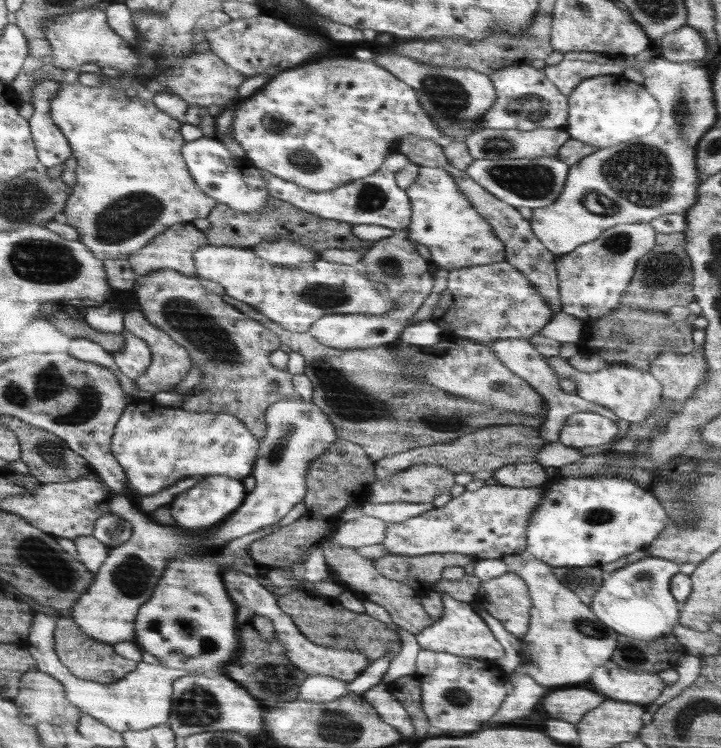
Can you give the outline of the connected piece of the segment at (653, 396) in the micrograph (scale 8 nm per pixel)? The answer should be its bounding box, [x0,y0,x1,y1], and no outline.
[545,355,662,426]

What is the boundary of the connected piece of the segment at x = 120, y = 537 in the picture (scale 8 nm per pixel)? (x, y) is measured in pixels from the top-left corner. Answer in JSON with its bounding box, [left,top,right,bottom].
[91,513,133,548]

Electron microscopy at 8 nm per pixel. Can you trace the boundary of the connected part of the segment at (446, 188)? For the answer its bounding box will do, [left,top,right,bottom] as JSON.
[405,167,505,271]

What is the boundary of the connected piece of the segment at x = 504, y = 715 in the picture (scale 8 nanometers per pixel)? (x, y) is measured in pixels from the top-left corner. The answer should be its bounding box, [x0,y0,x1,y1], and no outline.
[486,670,546,728]

